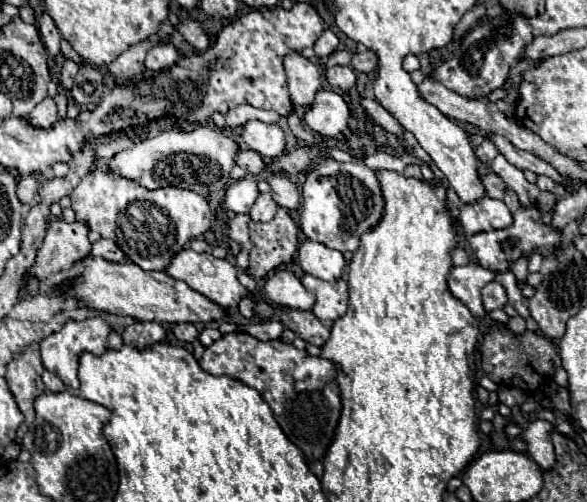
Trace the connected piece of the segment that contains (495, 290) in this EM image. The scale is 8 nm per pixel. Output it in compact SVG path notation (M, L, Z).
M490 281L484 285L482 289L482 301L484 301L484 309L490 313L494 309L502 309L508 299L506 299L506 289L498 283L498 281Z

